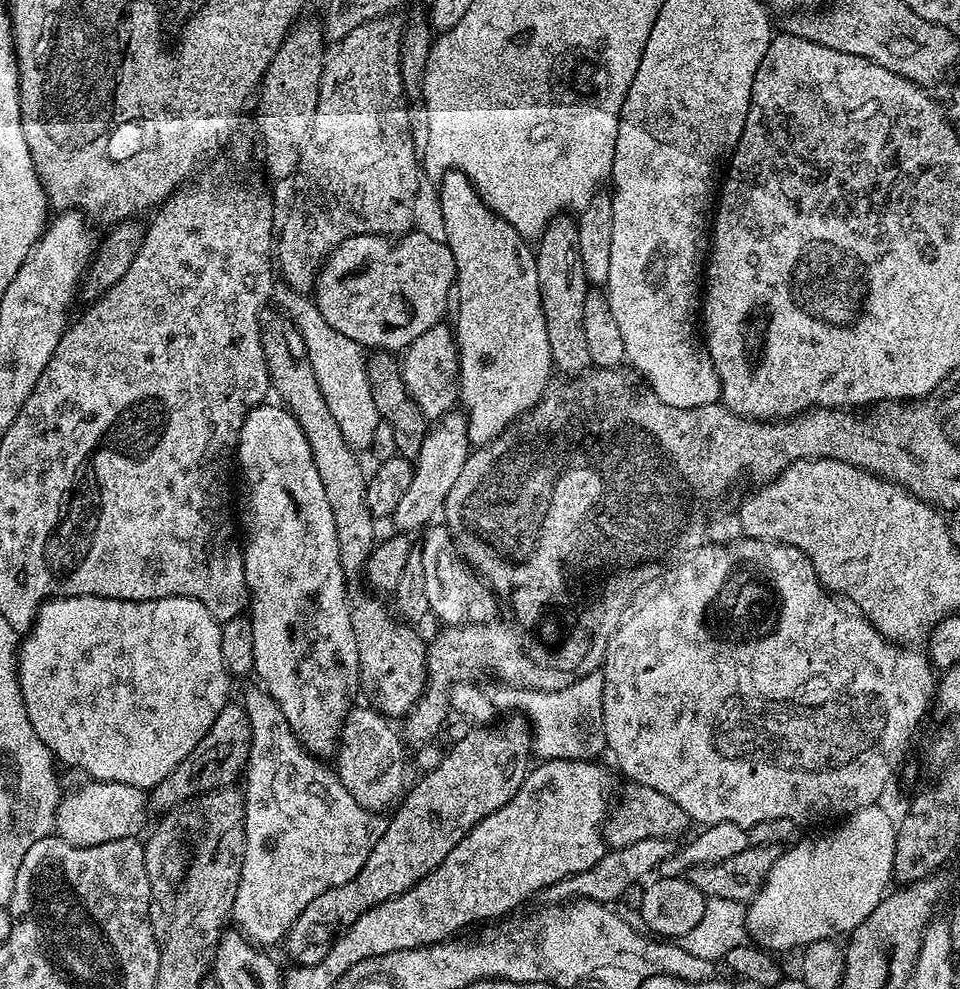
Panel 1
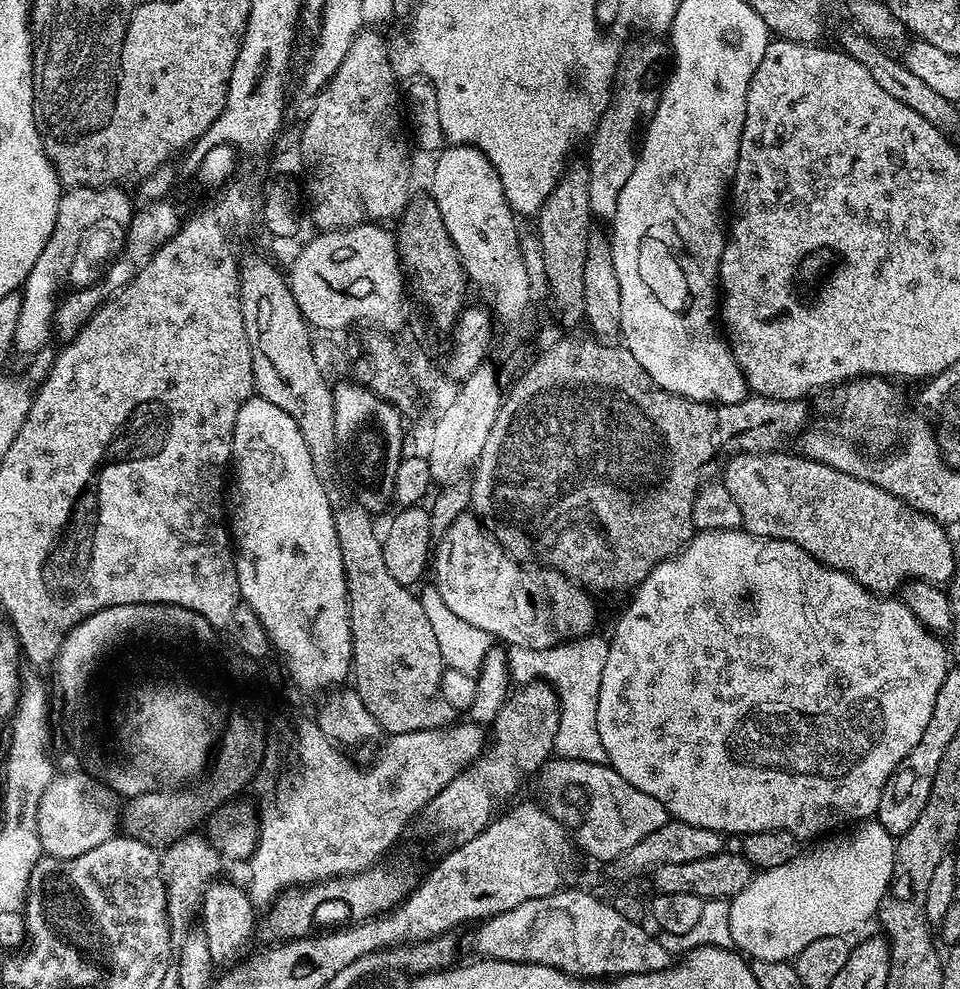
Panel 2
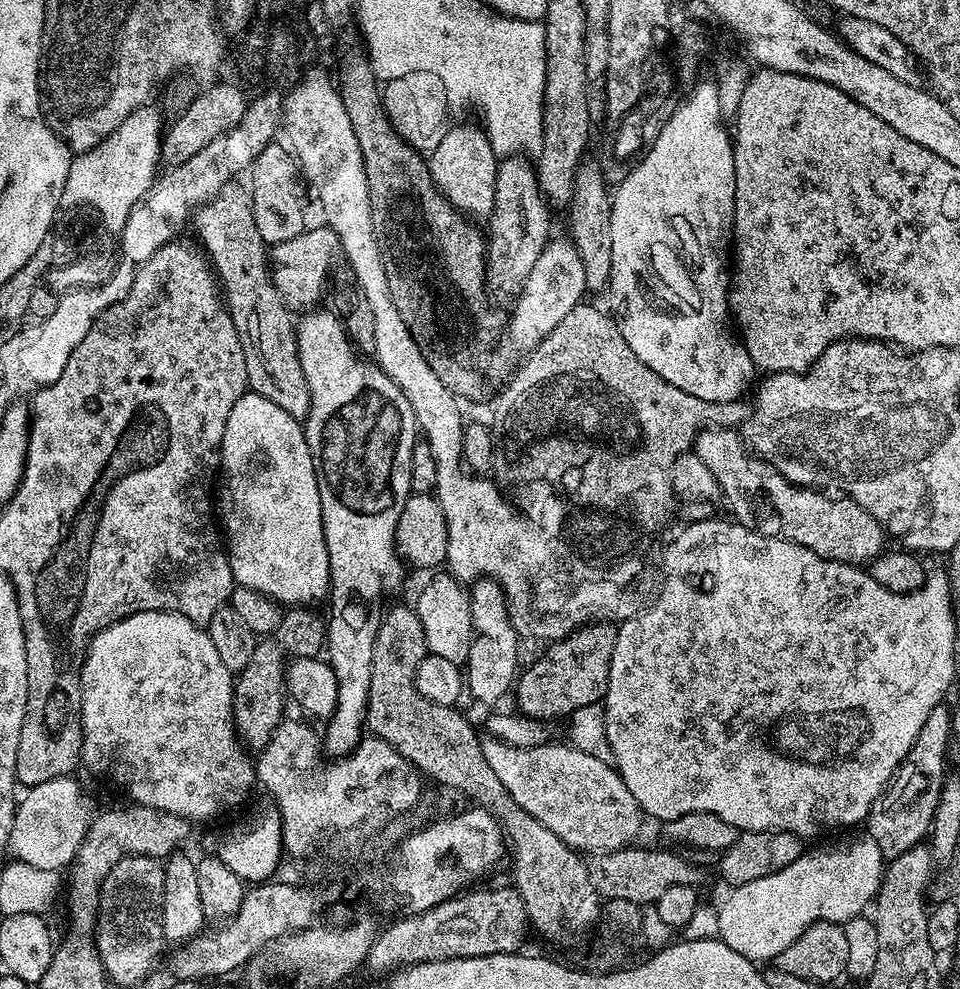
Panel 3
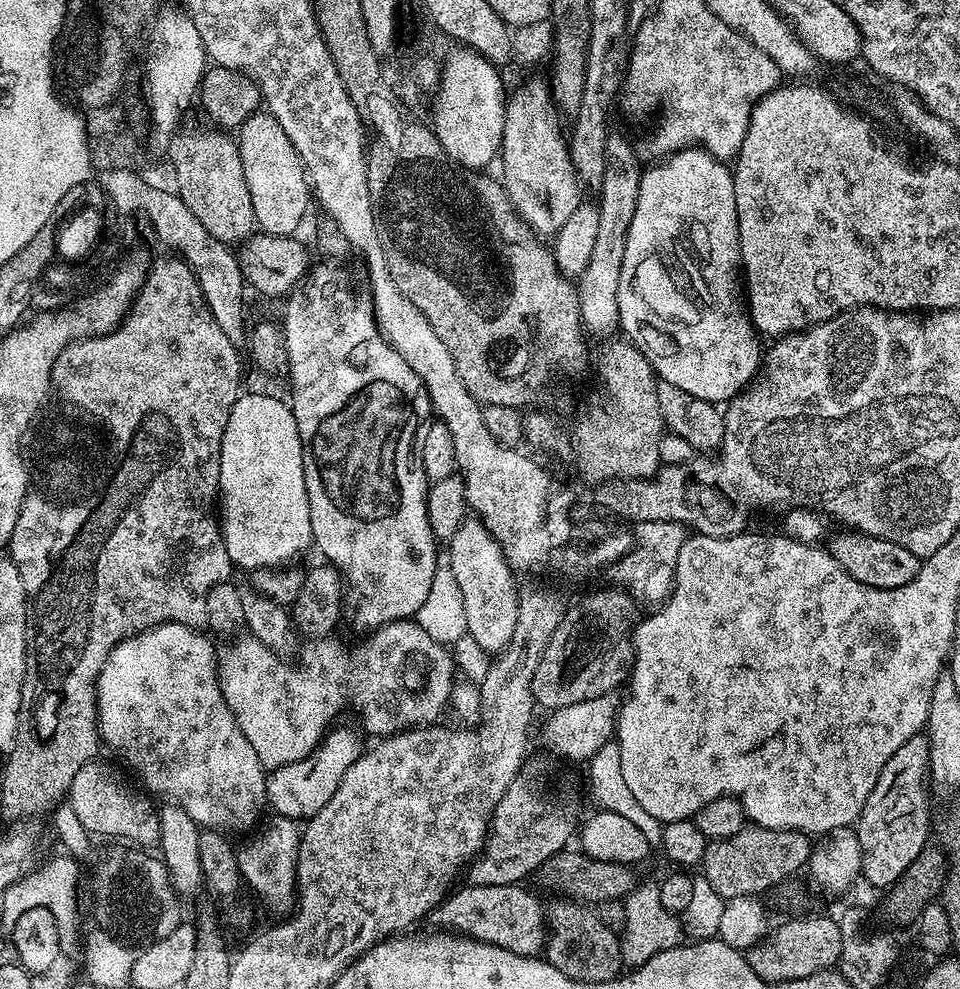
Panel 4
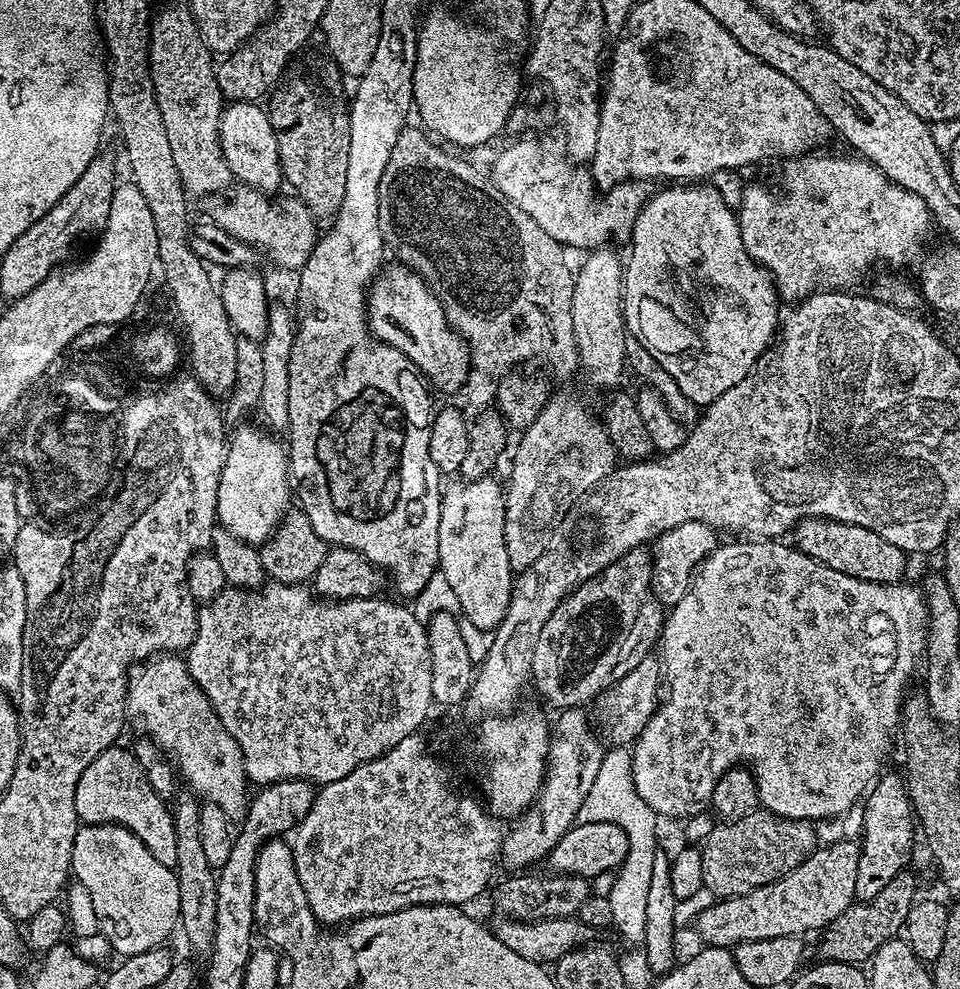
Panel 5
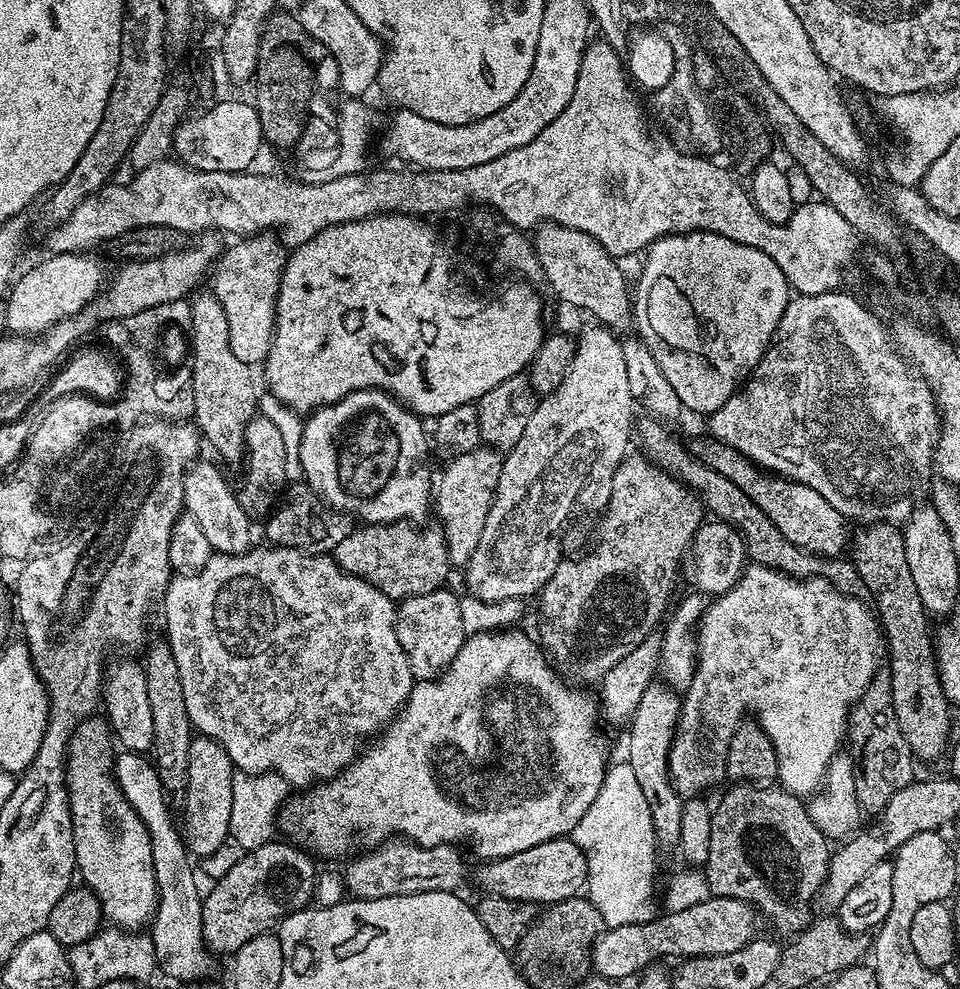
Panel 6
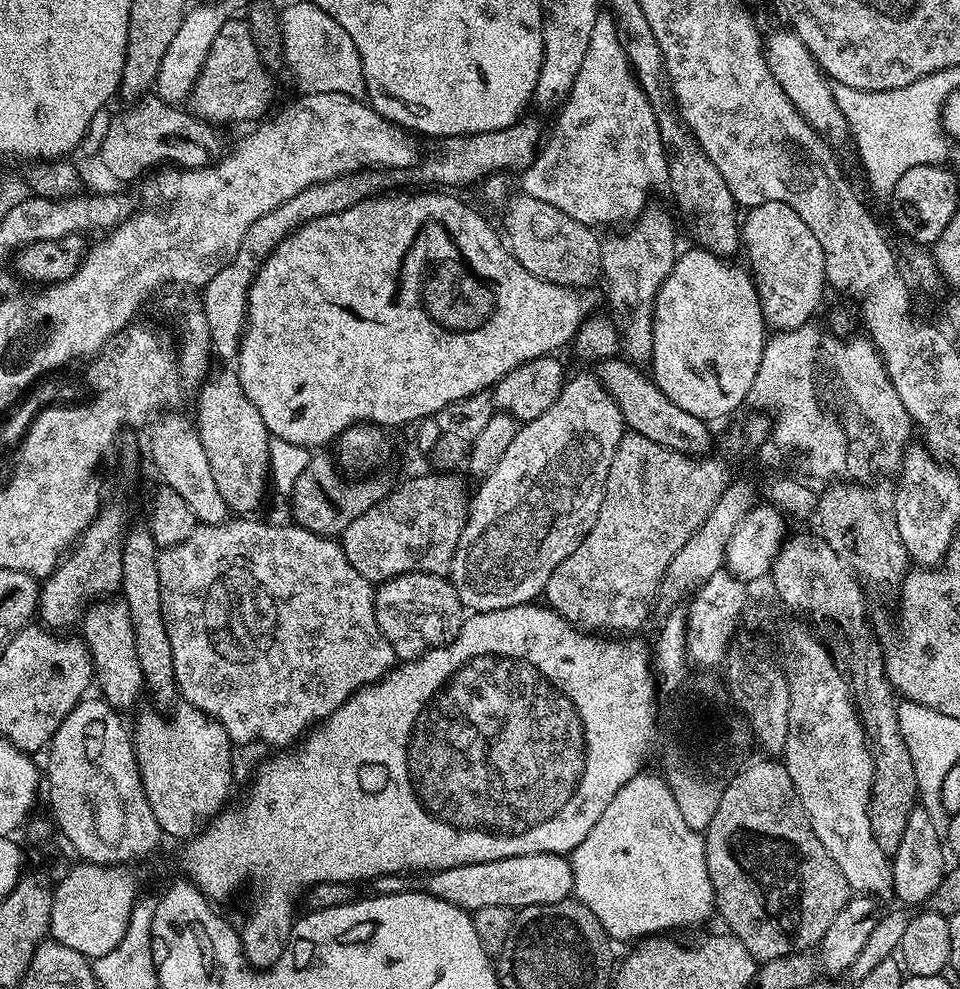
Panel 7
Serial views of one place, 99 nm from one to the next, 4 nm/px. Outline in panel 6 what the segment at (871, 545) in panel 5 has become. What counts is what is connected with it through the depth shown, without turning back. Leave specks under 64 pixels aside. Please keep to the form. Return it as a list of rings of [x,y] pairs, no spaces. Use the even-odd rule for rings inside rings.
[[[706,436],[706,439],[696,440],[690,444],[690,450],[705,465],[736,484],[782,530],[789,542],[821,557],[840,558],[845,555],[850,544],[849,521],[834,510],[834,506],[830,506],[830,502],[826,502],[818,490],[761,468],[736,448],[715,438]]]

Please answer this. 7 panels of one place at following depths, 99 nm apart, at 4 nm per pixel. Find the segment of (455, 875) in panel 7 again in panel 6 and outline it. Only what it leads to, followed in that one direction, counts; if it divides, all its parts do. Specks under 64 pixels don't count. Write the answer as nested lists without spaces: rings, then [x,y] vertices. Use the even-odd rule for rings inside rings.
[[[569,837],[539,843],[518,854],[483,863],[478,876],[489,893],[516,901],[530,901],[537,906],[556,904],[579,895],[588,879],[588,863],[581,848]]]

